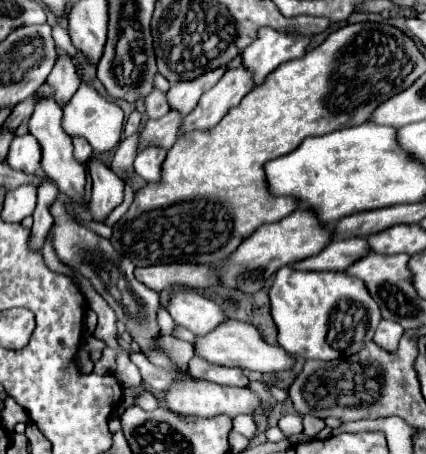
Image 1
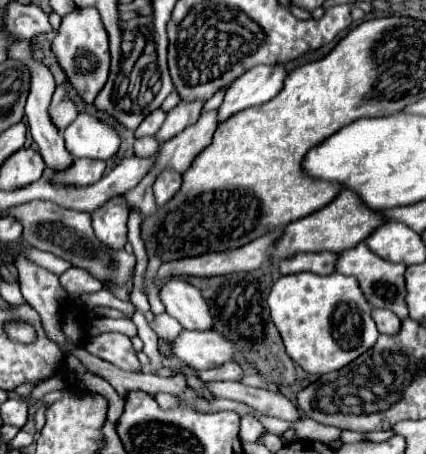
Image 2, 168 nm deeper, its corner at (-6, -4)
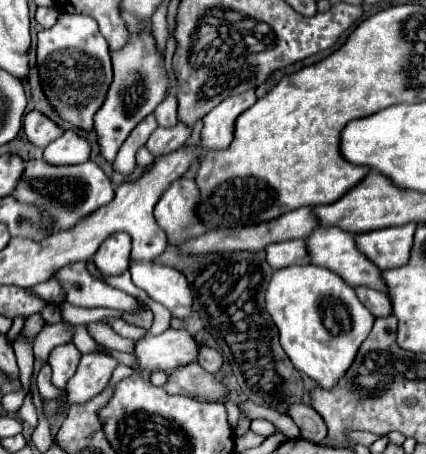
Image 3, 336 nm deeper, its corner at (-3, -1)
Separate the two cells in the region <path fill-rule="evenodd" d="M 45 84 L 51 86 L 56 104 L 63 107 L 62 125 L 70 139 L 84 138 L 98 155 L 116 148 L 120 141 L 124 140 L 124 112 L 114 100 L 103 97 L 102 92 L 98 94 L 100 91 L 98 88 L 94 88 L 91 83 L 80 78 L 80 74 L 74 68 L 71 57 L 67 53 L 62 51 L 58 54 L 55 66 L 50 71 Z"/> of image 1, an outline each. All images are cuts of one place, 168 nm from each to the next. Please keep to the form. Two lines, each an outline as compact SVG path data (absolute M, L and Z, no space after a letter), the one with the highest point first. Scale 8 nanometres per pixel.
M62 51L58 54L55 66L50 71L45 84L51 86L56 104L64 107L68 105L72 96L76 94L81 80L80 74L73 66L71 57Z
M81 80L76 94L72 96L68 105L63 107L62 115L64 132L68 133L70 139L84 138L98 155L119 146L120 141L124 140L123 126L125 123L125 115L121 108L114 100L103 97L102 92L98 94L99 91L91 83Z

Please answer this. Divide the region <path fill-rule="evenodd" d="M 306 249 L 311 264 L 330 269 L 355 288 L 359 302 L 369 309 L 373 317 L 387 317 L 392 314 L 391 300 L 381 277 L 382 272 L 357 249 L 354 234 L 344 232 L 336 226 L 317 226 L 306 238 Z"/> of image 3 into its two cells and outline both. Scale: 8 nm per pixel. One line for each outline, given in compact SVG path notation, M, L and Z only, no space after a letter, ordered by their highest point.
M317 226L306 238L306 249L311 264L330 269L351 287L364 286L378 289L387 294L386 286L381 277L382 272L357 249L354 234L344 232L343 229L336 228L336 226Z
M354 287L359 302L363 304L373 317L387 317L392 314L391 300L388 294L369 287Z

